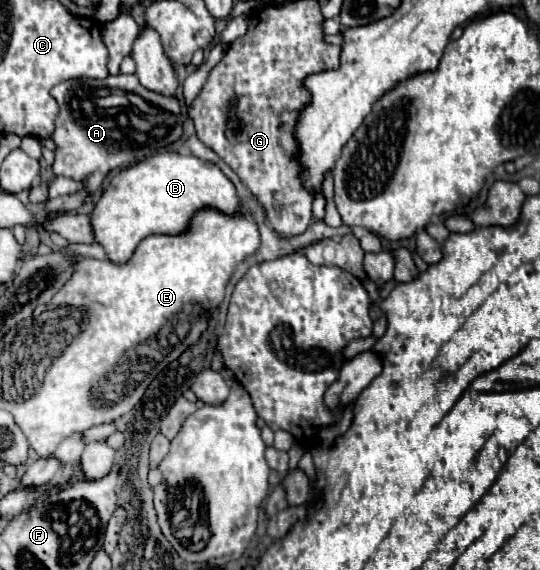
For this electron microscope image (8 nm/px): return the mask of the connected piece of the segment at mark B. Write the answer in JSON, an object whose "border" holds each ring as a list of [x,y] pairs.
{"border":[[[161,152],[117,172],[103,190],[91,212],[91,228],[107,260],[125,264],[137,244],[149,234],[179,234],[187,228],[199,208],[217,208],[225,214],[239,214],[241,202],[229,178],[211,162],[177,152]]]}

